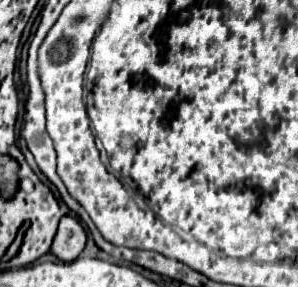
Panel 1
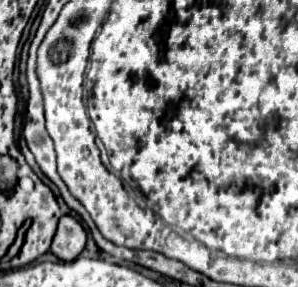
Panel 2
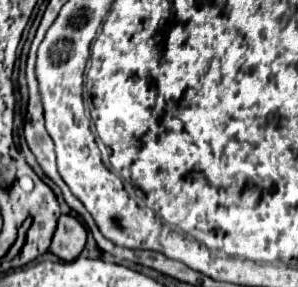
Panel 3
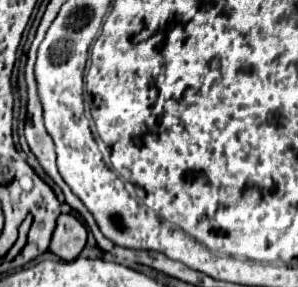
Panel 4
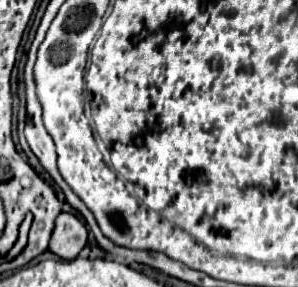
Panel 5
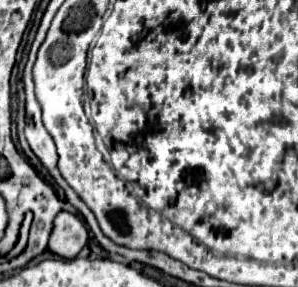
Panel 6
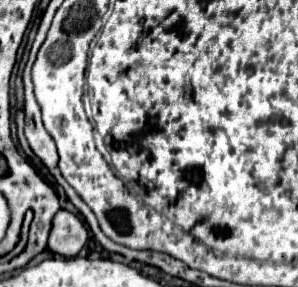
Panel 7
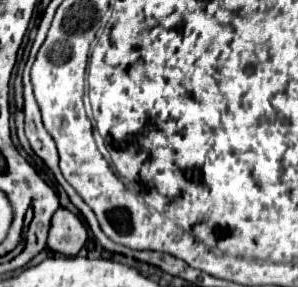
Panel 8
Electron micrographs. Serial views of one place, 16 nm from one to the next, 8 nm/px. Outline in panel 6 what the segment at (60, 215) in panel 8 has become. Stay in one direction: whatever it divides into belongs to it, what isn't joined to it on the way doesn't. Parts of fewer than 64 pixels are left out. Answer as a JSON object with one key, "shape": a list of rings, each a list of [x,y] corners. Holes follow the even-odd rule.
{"shape":[[[58,212],[54,220],[54,228],[50,234],[48,250],[62,256],[62,258],[74,258],[84,248],[88,240],[88,230],[84,224],[70,212]]]}

